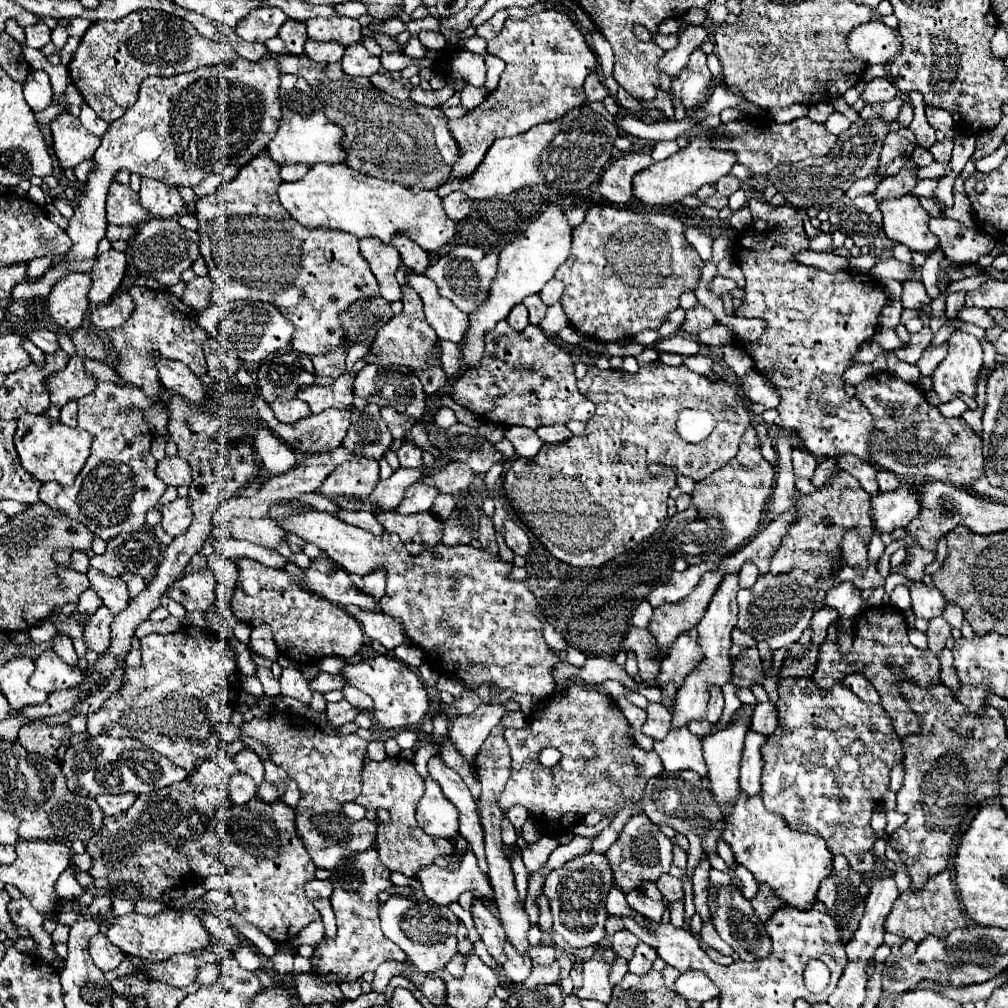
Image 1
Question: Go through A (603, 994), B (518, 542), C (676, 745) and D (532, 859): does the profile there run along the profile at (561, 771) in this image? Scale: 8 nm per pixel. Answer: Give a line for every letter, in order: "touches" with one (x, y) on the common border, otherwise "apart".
A: apart
B: apart
C: touches (659, 757)
D: touches (550, 835)

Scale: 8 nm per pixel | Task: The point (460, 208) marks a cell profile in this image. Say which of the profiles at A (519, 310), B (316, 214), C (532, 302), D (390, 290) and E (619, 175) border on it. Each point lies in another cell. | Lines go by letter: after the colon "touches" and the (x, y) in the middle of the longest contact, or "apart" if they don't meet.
A: apart
B: touches (445, 211)
C: apart
D: apart
E: apart

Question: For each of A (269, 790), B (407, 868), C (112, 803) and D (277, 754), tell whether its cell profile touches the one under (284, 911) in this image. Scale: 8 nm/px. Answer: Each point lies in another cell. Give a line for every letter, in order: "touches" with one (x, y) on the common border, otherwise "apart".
A: touches (270, 802)
B: apart
C: apart
D: touches (302, 840)

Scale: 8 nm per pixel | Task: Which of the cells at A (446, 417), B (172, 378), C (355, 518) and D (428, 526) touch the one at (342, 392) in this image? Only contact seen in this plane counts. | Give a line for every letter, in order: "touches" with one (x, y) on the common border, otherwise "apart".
A: apart
B: apart
C: apart
D: apart

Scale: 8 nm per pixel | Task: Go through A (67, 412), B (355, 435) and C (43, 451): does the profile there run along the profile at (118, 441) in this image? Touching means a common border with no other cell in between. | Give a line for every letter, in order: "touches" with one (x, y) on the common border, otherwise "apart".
A: touches (77, 412)
B: apart
C: touches (84, 463)

